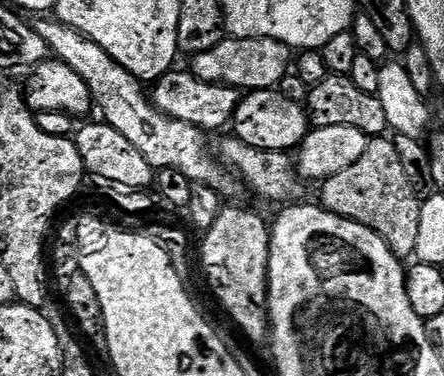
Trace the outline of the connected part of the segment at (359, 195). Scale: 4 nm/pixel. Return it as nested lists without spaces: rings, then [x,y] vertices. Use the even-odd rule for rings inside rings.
[[[370,138],[363,157],[359,157],[355,165],[347,165],[343,173],[335,173],[320,187],[319,203],[326,211],[359,225],[367,225],[367,229],[379,233],[379,237],[387,241],[391,253],[395,253],[398,259],[405,261],[408,255],[416,256],[422,200],[415,189],[411,189],[411,181],[407,181],[407,172],[399,162],[399,153],[395,153],[392,138]]]

